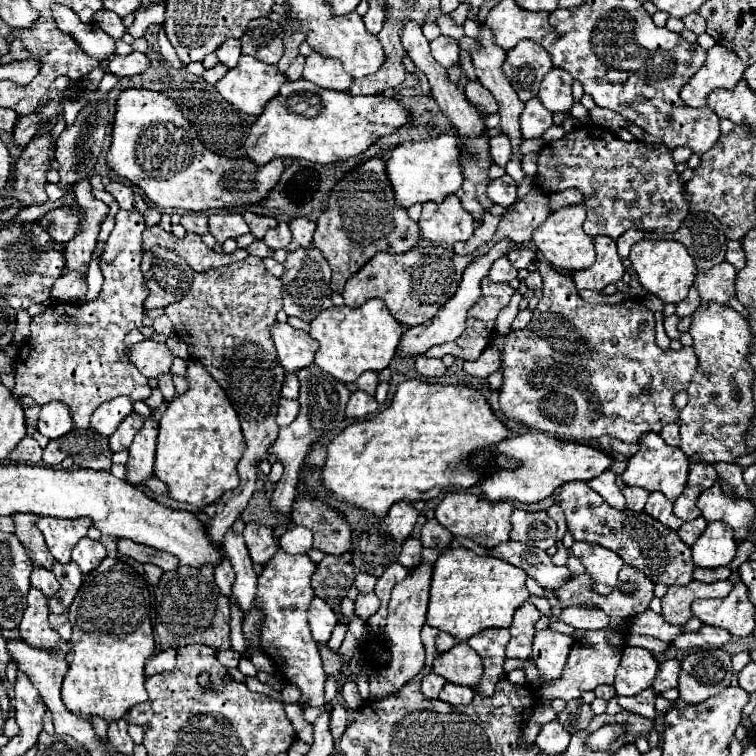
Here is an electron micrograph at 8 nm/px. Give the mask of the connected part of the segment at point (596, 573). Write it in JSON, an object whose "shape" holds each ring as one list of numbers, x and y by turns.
{"shape":[[574,543,570,551,574,557,582,561,586,573,594,579,594,583,604,583,604,585,618,583,618,571,622,569,624,563,614,551,590,543]]}

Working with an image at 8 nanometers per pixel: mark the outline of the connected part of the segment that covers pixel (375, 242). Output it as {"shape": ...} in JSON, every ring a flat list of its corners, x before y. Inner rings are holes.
{"shape":[[372,157,352,167,330,191,326,205,328,207,320,213,316,221,312,243,324,253,332,269,334,291,342,291,346,279,352,277,376,253,404,253,418,245,420,227,408,217,408,211,398,205,382,157],[334,195,336,203,332,203]]}

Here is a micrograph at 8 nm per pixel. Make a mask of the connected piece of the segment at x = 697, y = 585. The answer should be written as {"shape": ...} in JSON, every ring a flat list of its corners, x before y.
{"shape":[[690,581,684,587,672,585,662,597,662,615,670,625,684,625,692,619,690,603,700,597,726,597,734,585,730,581]]}

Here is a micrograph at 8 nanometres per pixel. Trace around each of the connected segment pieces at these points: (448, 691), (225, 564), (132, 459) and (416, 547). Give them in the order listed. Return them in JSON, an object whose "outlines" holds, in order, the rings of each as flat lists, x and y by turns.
{"outlines":[[[446,683,440,691,440,701,446,701,450,705,468,705,472,701,472,695,474,691,470,687]],[[224,559,224,561,216,567,214,579,216,579,216,585,218,585,220,593,226,595,226,597,230,597,230,595,232,595,232,585,234,585,234,569,232,569,232,565,230,565,228,559]],[[166,401,152,411,152,415,144,421,142,429,136,433,126,463,126,481,140,487,146,485,148,479,154,477,154,461,156,461,156,435,160,415,166,411]],[[408,537,402,545,402,553,398,557,398,563,404,565,406,569,414,569,418,563,420,563,420,551,422,551,422,545,420,545,420,539,414,539,414,537]]]}

